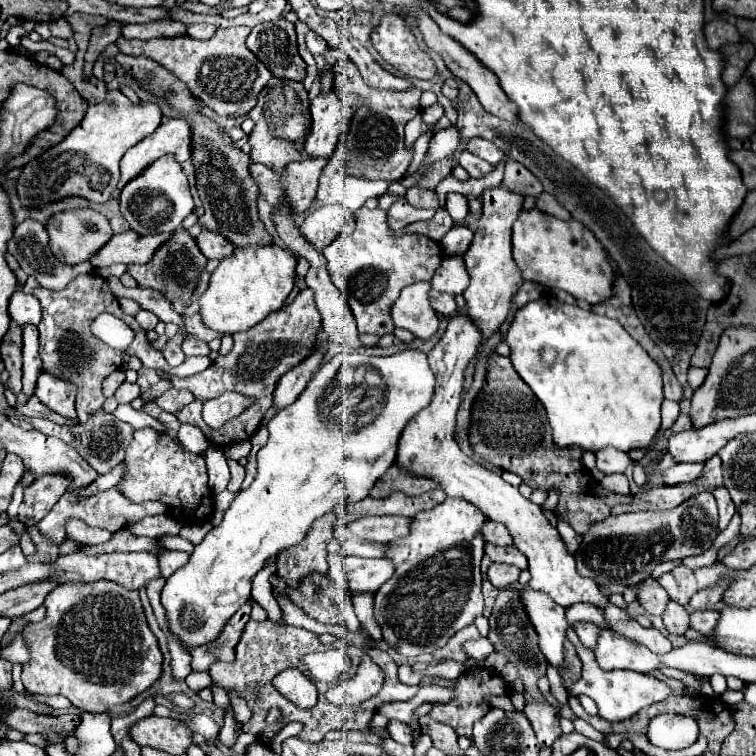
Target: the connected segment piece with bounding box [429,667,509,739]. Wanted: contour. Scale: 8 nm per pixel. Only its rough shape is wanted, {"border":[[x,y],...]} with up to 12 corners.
{"border":[[487,667],[455,679],[455,699],[433,703],[429,717],[473,739],[491,695],[509,683]]}

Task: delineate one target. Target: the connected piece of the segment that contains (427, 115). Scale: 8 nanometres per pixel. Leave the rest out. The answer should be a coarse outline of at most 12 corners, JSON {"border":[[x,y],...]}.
{"border":[[441,105],[427,107],[423,121],[435,125],[443,117]]}

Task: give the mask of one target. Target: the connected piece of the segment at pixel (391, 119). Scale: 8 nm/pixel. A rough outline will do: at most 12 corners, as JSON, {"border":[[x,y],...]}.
{"border":[[351,59],[335,69],[335,91],[357,93],[343,139],[349,173],[399,179],[413,149],[403,127],[419,113],[421,89],[369,87]]}

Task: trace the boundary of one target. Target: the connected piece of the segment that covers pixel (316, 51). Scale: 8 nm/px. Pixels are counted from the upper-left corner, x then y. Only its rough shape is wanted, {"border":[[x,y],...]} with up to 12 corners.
{"border":[[317,33],[305,35],[307,49],[313,57],[323,57],[329,49],[327,41]]}

